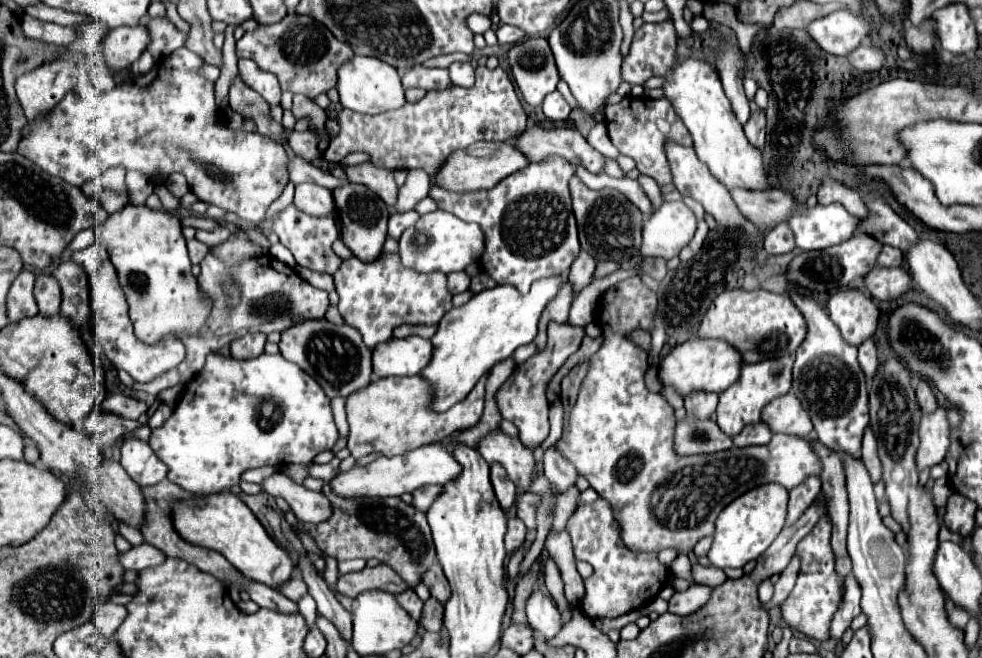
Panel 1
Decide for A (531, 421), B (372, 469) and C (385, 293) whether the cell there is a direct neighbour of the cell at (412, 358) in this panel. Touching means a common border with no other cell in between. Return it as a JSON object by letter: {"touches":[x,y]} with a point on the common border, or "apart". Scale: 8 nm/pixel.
{"A":"apart","B":"apart","C":{"touches":[382,343]}}

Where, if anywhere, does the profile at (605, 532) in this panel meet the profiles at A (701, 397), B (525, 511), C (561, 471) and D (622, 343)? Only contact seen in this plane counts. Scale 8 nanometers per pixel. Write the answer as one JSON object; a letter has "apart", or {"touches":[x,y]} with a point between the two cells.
{"A":"apart","B":"apart","C":"apart","D":{"touches":[621,529]}}

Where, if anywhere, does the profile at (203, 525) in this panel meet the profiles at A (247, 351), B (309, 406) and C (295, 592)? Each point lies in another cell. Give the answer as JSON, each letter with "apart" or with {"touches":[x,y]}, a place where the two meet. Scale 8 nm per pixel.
{"A":"apart","B":{"touches":[215,492]},"C":{"touches":[287,582]}}

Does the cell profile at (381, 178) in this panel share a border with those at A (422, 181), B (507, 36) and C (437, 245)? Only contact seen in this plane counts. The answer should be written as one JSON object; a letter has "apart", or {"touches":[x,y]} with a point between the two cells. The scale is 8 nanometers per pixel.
{"A":{"touches":[397,198]},"B":"apart","C":"apart"}

